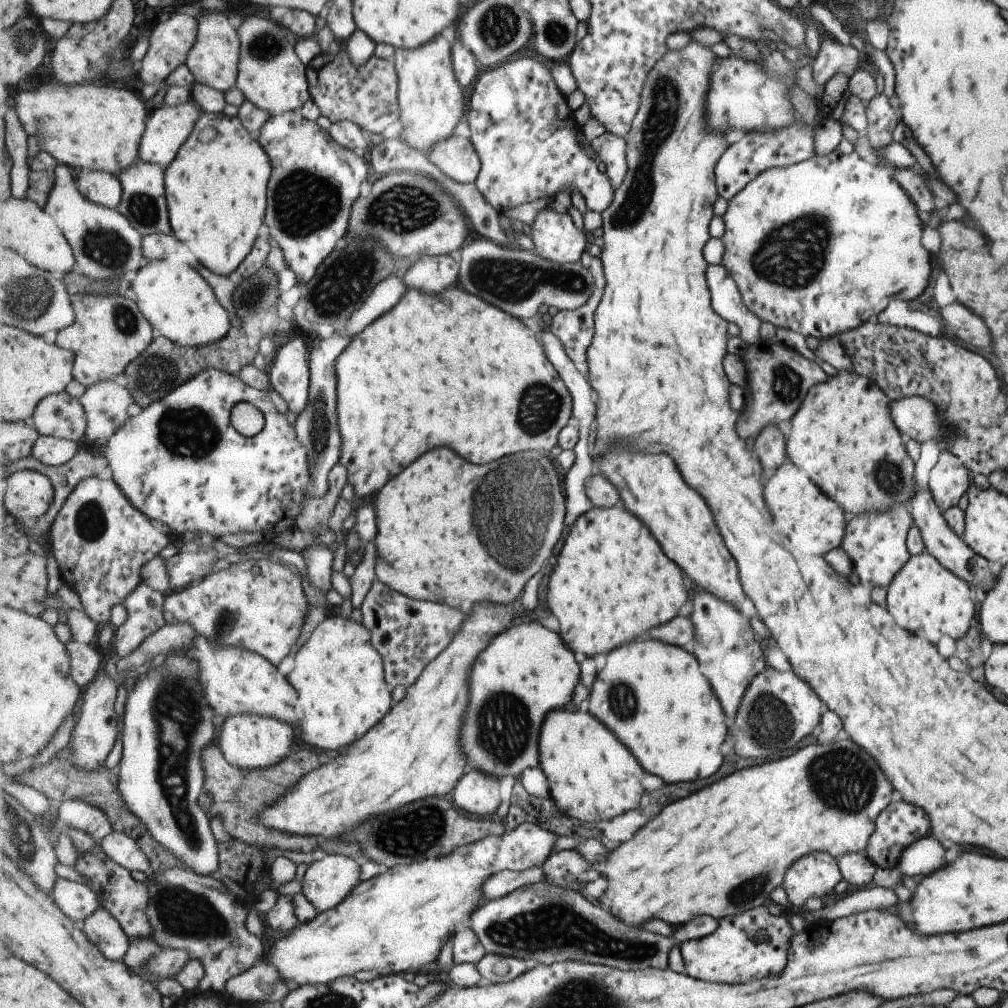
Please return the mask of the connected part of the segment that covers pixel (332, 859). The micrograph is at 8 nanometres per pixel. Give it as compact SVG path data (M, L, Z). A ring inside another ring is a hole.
M327 854L320 861L310 862L303 878L302 892L320 910L326 913L337 908L361 882L362 861L343 854Z

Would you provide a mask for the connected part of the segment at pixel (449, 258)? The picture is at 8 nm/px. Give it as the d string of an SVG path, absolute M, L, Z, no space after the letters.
M423 255L413 259L403 278L409 288L439 294L449 286L455 287L460 274L459 262L453 255Z

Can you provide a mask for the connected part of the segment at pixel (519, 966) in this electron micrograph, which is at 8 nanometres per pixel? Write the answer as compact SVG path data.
M488 953L476 965L483 981L491 984L511 982L529 970L525 959L495 953Z

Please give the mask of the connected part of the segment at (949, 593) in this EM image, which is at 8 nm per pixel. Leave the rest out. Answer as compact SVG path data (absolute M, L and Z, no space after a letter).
M925 550L910 555L905 564L899 568L895 576L885 587L885 608L893 616L895 624L917 634L921 638L937 644L942 636L950 636L953 640L961 638L969 626L969 620L975 614L977 604L969 598L967 583L938 564Z

